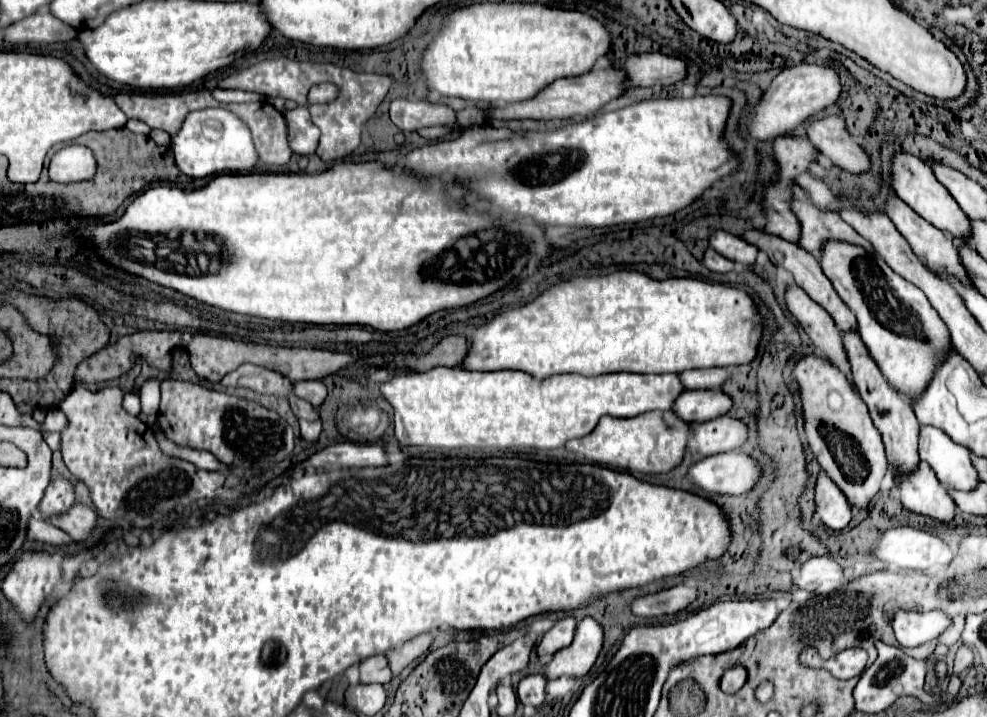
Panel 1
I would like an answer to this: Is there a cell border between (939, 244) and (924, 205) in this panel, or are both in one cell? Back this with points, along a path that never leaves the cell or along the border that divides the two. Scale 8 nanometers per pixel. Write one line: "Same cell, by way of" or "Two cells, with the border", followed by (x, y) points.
Two cells, with the border (895, 195), (900, 197), (904, 204), (908, 205), (908, 208), (913, 209), (924, 220), (929, 221), (937, 229), (948, 233), (952, 237)

